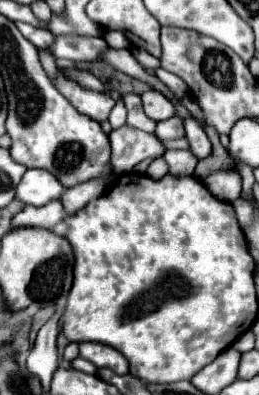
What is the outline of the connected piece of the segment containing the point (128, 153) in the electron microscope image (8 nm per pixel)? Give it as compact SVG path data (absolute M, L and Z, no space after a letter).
M132 126L112 130L110 144L112 144L112 168L116 174L130 174L132 168L142 160L160 158L166 152L166 146L154 134L134 130Z

